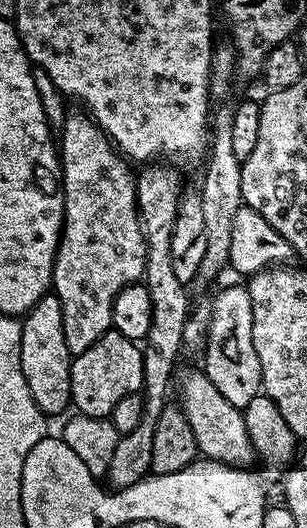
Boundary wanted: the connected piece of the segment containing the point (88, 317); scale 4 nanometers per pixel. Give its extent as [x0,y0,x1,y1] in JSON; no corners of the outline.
[51,113,147,356]

